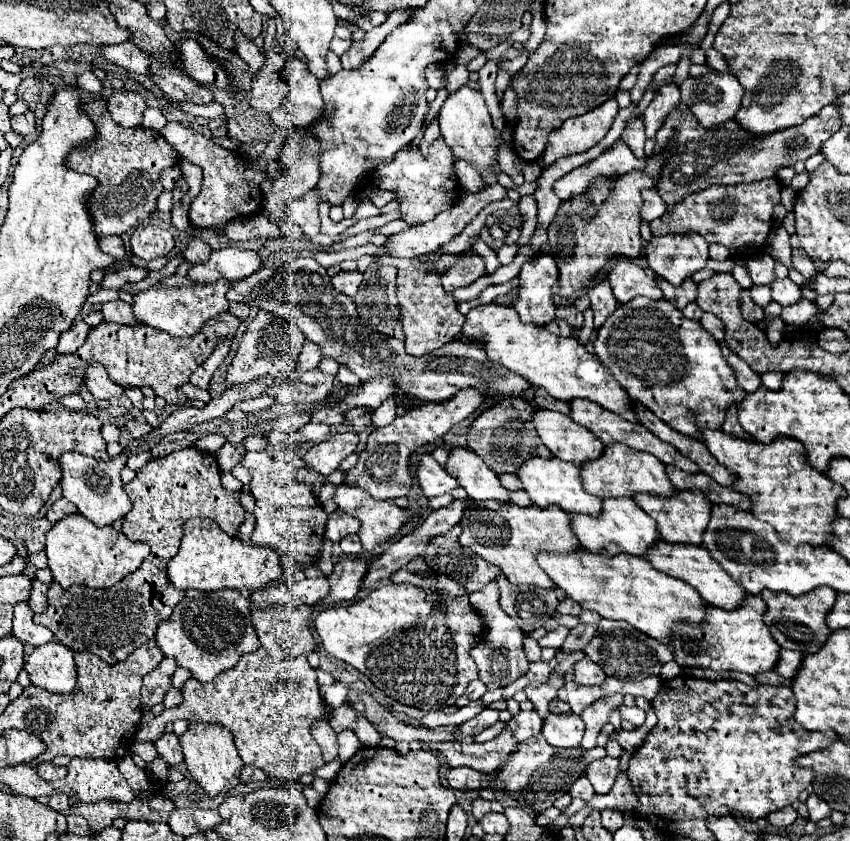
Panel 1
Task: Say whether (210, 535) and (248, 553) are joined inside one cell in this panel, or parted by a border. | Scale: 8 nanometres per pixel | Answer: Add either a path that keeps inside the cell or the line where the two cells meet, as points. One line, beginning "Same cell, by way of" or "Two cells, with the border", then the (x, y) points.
Same cell, by way of (239, 551)

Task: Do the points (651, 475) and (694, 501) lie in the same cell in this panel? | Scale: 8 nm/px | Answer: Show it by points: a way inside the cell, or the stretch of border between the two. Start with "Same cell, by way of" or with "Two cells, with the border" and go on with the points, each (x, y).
Two cells, with the border (633, 498), (634, 496), (643, 493), (659, 497), (672, 497), (675, 496), (675, 493), (677, 493), (677, 491)

